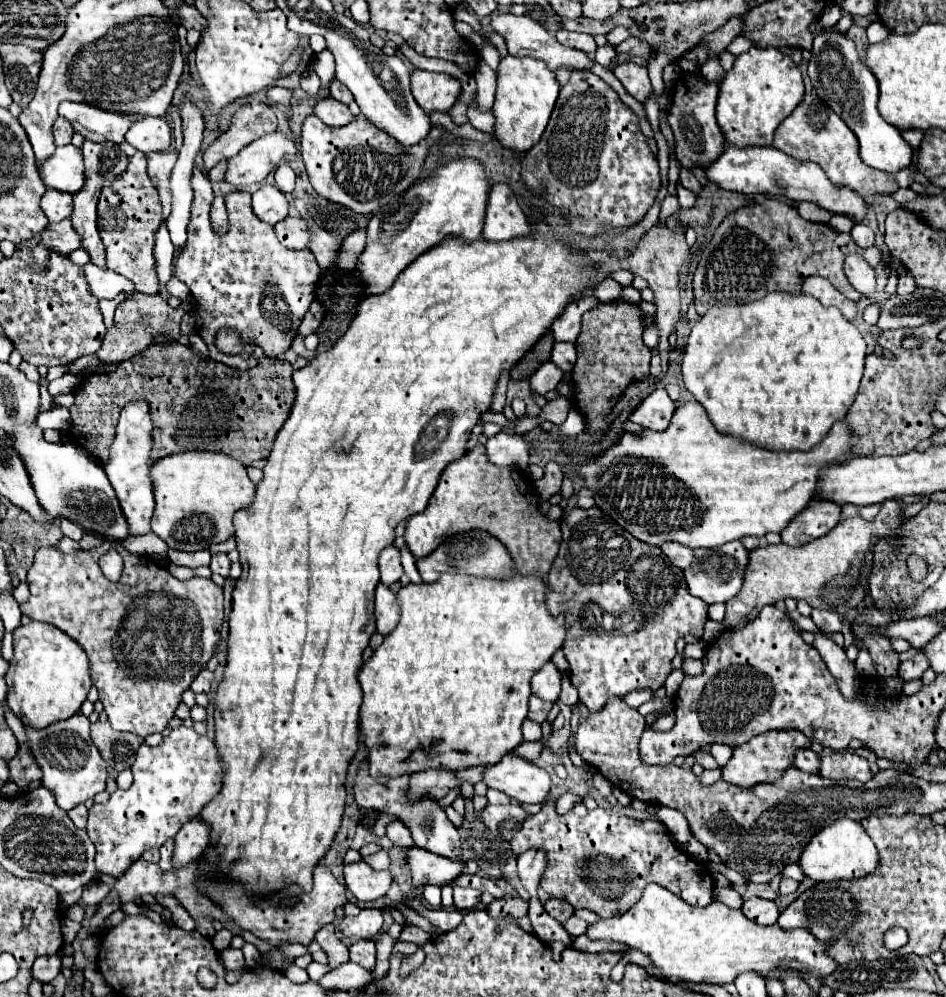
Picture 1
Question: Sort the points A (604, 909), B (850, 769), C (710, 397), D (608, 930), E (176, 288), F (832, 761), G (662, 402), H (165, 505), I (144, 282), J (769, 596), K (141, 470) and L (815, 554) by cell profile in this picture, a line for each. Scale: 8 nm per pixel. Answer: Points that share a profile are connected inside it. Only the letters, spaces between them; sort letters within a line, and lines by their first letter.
A
B F
C
D
E
G
H
I
J L
K

